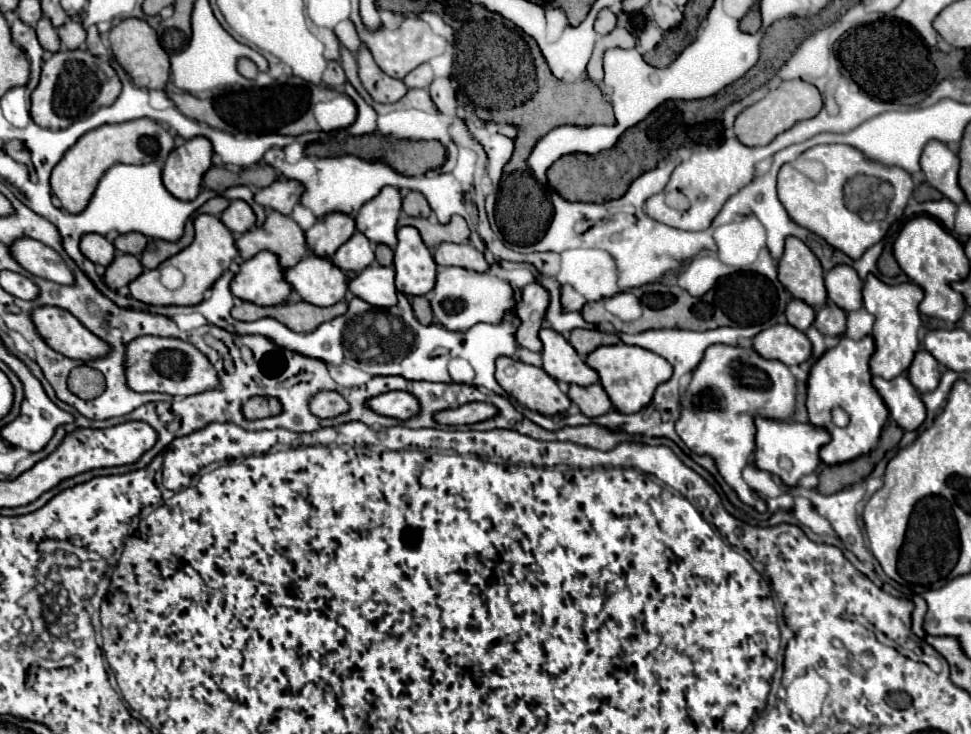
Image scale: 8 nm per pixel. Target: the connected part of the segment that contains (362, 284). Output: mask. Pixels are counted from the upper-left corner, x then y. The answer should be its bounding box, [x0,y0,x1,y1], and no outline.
[349,264,397,308]

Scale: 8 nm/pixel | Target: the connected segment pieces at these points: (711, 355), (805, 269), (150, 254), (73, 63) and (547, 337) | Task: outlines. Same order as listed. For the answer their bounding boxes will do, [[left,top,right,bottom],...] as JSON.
[[675,344,795,512],[779,236,827,306],[141,232,191,268],[31,50,121,130],[539,328,599,386]]

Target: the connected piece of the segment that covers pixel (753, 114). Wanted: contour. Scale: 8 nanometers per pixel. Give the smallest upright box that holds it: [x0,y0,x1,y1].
[735,80,823,146]

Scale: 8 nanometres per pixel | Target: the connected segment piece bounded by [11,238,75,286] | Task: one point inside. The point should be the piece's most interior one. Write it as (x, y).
(37, 258)

